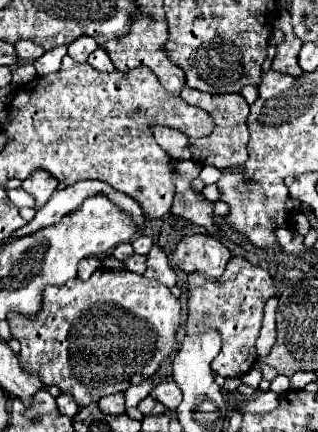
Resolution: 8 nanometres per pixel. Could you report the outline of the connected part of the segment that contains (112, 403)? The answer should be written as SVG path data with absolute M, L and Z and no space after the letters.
M116 393L116 395L108 395L106 399L98 401L100 409L104 413L124 413L126 405L124 405L124 393Z

